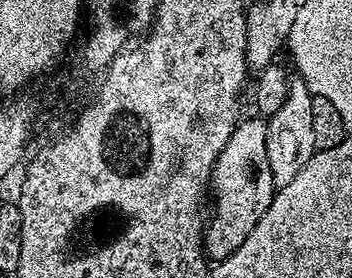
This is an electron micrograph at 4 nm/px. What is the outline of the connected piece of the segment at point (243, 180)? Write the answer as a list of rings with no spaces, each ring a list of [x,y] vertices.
[[[253,115],[239,120],[232,131],[228,143],[224,143],[224,151],[214,164],[210,176],[209,192],[212,194],[214,210],[209,210],[208,220],[204,225],[204,252],[211,262],[222,261],[252,235],[252,227],[260,223],[264,211],[272,203],[276,186],[272,179],[272,167],[268,167],[268,127],[261,116]]]

